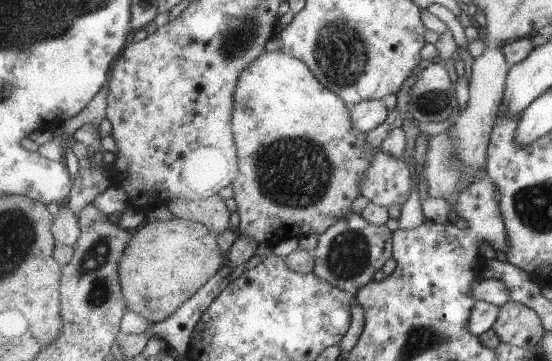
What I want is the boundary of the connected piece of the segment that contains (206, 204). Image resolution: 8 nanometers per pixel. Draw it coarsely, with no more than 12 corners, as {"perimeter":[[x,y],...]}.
{"perimeter":[[177,199],[175,217],[206,224],[217,234],[234,230],[227,200],[198,201]]}

